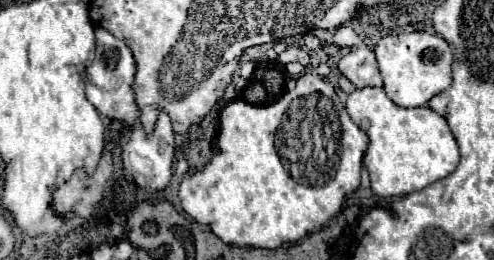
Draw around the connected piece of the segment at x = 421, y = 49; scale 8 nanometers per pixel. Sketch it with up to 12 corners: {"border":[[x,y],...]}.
{"border":[[428,32],[382,36],[374,54],[398,106],[452,86],[450,44]]}

